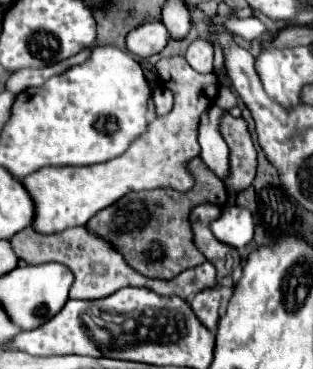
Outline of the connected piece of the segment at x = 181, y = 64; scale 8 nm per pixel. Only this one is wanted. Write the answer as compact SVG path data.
M181 55L159 59L155 69L159 79L175 97L171 113L151 121L145 133L141 133L141 137L137 137L117 159L89 167L43 167L27 175L23 183L35 203L33 229L37 229L39 233L59 233L69 227L85 225L97 211L113 205L129 191L157 187L173 187L177 191L191 189L193 177L189 175L185 165L189 159L199 155L199 117L217 97L219 79L215 73L197 73Z

